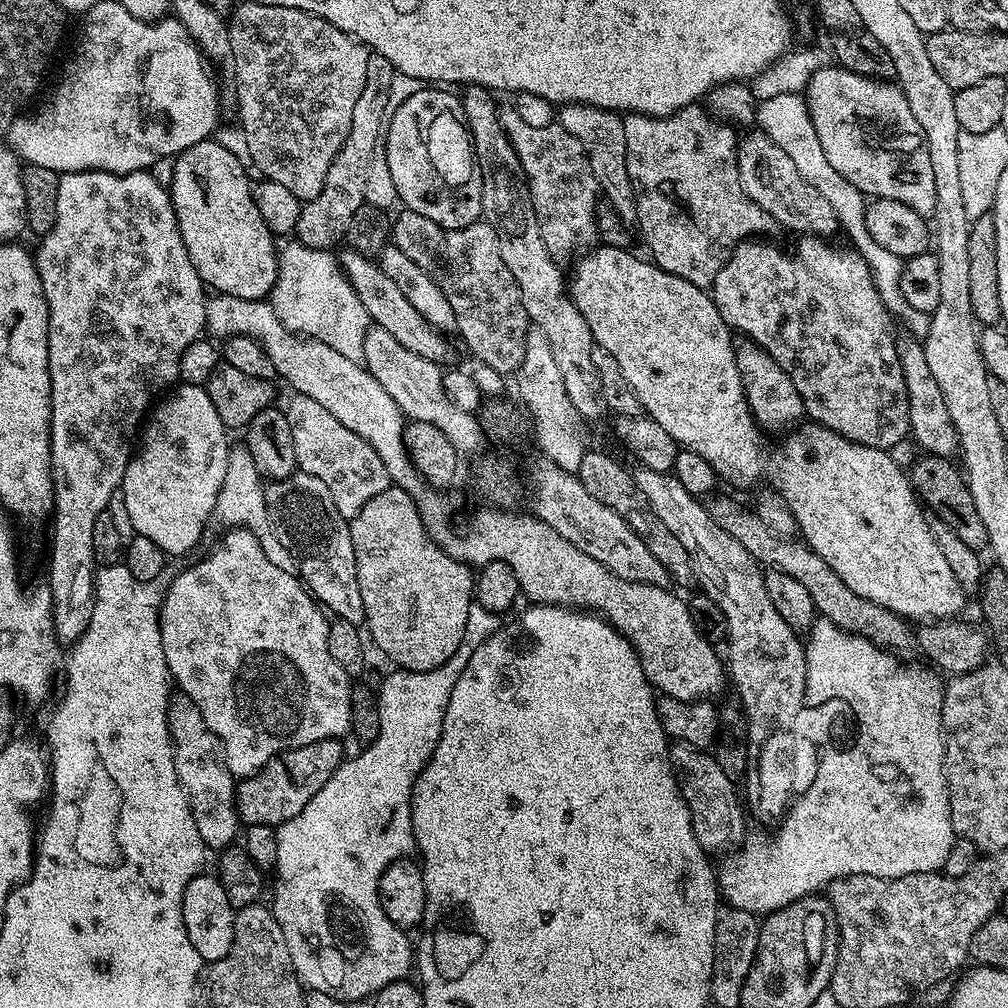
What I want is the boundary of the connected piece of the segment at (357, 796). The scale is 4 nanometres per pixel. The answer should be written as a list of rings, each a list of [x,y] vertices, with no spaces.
[[[474,602],[470,606],[470,614],[466,614],[466,630],[462,634],[460,649],[445,664],[429,672],[392,670],[392,673],[381,682],[380,688],[378,684],[378,699],[380,701],[379,736],[365,747],[368,748],[365,752],[358,753],[353,760],[352,757],[345,759],[344,763],[338,766],[338,770],[334,770],[334,778],[330,778],[330,782],[326,782],[326,786],[322,786],[322,790],[318,790],[318,794],[314,794],[314,798],[310,798],[310,802],[306,802],[303,810],[294,818],[290,818],[287,822],[276,828],[278,858],[276,859],[274,875],[280,881],[276,884],[276,897],[270,901],[270,907],[273,914],[276,915],[278,926],[282,926],[282,934],[286,938],[286,946],[290,950],[290,958],[292,959],[296,976],[305,989],[322,990],[322,994],[330,994],[334,998],[345,1002],[364,1000],[366,998],[368,1000],[380,992],[383,987],[405,979],[409,975],[407,972],[413,971],[413,941],[412,944],[408,941],[409,933],[405,929],[396,928],[394,922],[390,922],[390,918],[386,918],[386,914],[382,910],[382,902],[380,901],[380,879],[384,871],[395,860],[403,860],[413,855],[412,852],[416,848],[416,839],[412,829],[412,791],[416,785],[416,780],[420,777],[420,771],[428,765],[428,759],[434,754],[434,750],[438,746],[438,738],[442,734],[446,706],[450,702],[450,690],[454,690],[454,682],[458,682],[458,678],[462,674],[464,667],[467,666],[468,660],[474,654],[474,650],[478,650],[478,646],[482,646],[482,642],[486,642],[486,638],[490,638],[494,633],[500,631],[502,627],[502,621],[500,620],[501,617],[497,613],[486,610],[486,606]]]

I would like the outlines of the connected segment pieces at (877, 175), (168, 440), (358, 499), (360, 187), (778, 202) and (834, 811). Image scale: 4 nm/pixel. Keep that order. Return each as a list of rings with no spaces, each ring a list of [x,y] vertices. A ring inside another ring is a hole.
[[[825,66],[816,71],[814,78],[810,78],[806,89],[806,99],[810,118],[814,122],[814,130],[818,133],[818,142],[822,142],[822,150],[826,153],[830,166],[834,166],[834,170],[838,170],[838,174],[842,174],[842,178],[846,178],[846,182],[853,184],[859,192],[864,193],[865,197],[890,198],[894,202],[902,202],[906,206],[910,206],[910,210],[914,210],[919,216],[931,217],[936,197],[934,194],[934,170],[930,167],[930,154],[926,150],[926,138],[922,134],[922,126],[918,126],[918,118],[914,118],[914,113],[910,111],[910,102],[906,102],[904,92],[899,86],[887,80],[871,80],[868,76],[854,74],[839,66]]]
[[[181,383],[176,390],[173,396],[165,395],[151,409],[142,428],[142,439],[126,466],[122,485],[133,533],[150,538],[150,542],[154,542],[169,557],[190,551],[199,542],[208,519],[213,519],[218,490],[222,490],[222,478],[226,478],[226,458],[230,447],[229,433],[222,418],[218,418],[218,410],[214,410],[214,402],[210,402],[207,387]]]
[[[293,395],[291,399],[286,415],[290,422],[290,434],[294,437],[297,469],[326,482],[326,490],[330,490],[330,498],[334,498],[338,514],[346,518],[356,516],[358,510],[374,498],[374,494],[382,494],[382,490],[390,487],[382,458],[374,454],[374,446],[358,438],[354,430],[342,426],[342,422],[338,422],[326,406],[314,402],[314,398]]]
[[[369,51],[366,62],[366,86],[358,94],[354,114],[350,118],[350,134],[342,142],[342,150],[334,154],[330,170],[326,170],[326,182],[318,198],[307,201],[301,207],[295,239],[311,248],[335,249],[335,244],[345,239],[350,226],[350,218],[358,211],[358,206],[366,202],[364,191],[372,180],[372,163],[378,160],[378,149],[386,132],[386,121],[390,116],[390,90],[394,79],[394,69],[380,52]]]
[[[752,130],[745,140],[743,137],[739,141],[736,169],[742,190],[754,203],[762,206],[762,210],[766,210],[766,214],[770,214],[781,229],[789,228],[795,234],[821,238],[829,238],[838,232],[836,215],[830,202],[826,202],[826,198],[822,198],[822,194],[818,194],[818,190],[814,190],[814,186],[810,186],[802,174],[798,174],[798,166],[794,166],[790,157],[774,146],[764,132]]]
[[[823,618],[813,620],[804,645],[804,657],[808,663],[804,698],[845,697],[851,701],[860,696],[860,716],[868,720],[868,736],[872,736],[872,748],[868,748],[868,752],[876,752],[876,760],[868,756],[868,764],[876,764],[876,768],[884,768],[884,772],[892,768],[892,780],[888,780],[888,776],[872,776],[872,780],[856,780],[856,784],[864,784],[864,788],[844,788],[844,784],[840,784],[844,772],[840,772],[840,776],[832,776],[828,784],[820,784],[820,788],[813,786],[812,791],[791,801],[786,815],[779,821],[772,856],[748,848],[737,858],[736,864],[724,864],[721,868],[719,865],[718,888],[731,907],[753,914],[767,914],[790,906],[790,902],[803,896],[819,893],[833,880],[842,880],[846,876],[893,880],[906,874],[943,869],[958,837],[950,822],[950,798],[944,777],[942,680],[939,675],[931,676],[920,668],[907,668],[892,656],[895,655],[891,651],[871,644],[866,638],[843,632],[834,626],[834,622]]]

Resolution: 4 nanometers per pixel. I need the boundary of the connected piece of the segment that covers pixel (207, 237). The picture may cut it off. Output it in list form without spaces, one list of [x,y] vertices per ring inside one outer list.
[[[209,138],[187,148],[175,162],[172,205],[200,281],[222,296],[247,300],[271,297],[278,274],[278,244],[254,206],[252,184],[239,158],[216,138]]]

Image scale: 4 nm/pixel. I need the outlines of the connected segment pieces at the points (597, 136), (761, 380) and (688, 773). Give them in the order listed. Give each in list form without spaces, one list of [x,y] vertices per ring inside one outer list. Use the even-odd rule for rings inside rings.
[[[566,104],[559,109],[558,122],[582,146],[588,155],[590,168],[594,170],[594,178],[598,182],[607,207],[614,209],[625,222],[635,221],[636,195],[630,182],[630,174],[626,170],[626,130],[624,116],[605,108],[595,108],[589,104]]]
[[[737,339],[734,347],[744,397],[757,424],[768,434],[771,432],[784,434],[795,429],[805,419],[806,413],[802,394],[798,394],[798,390],[794,390],[794,382],[790,382],[790,374],[786,374],[786,370],[782,370],[782,366],[778,366],[778,362],[774,362],[774,358],[770,358],[770,354],[765,348],[758,346],[750,339]]]
[[[677,743],[671,749],[670,755],[672,771],[676,774],[676,780],[680,783],[680,793],[692,815],[692,825],[698,842],[712,854],[715,854],[719,848],[734,847],[744,836],[744,812],[746,816],[741,793],[740,796],[736,793],[737,785],[722,771],[722,766],[718,766],[715,755],[709,754],[707,751],[697,751],[697,749],[688,747],[687,744]]]

